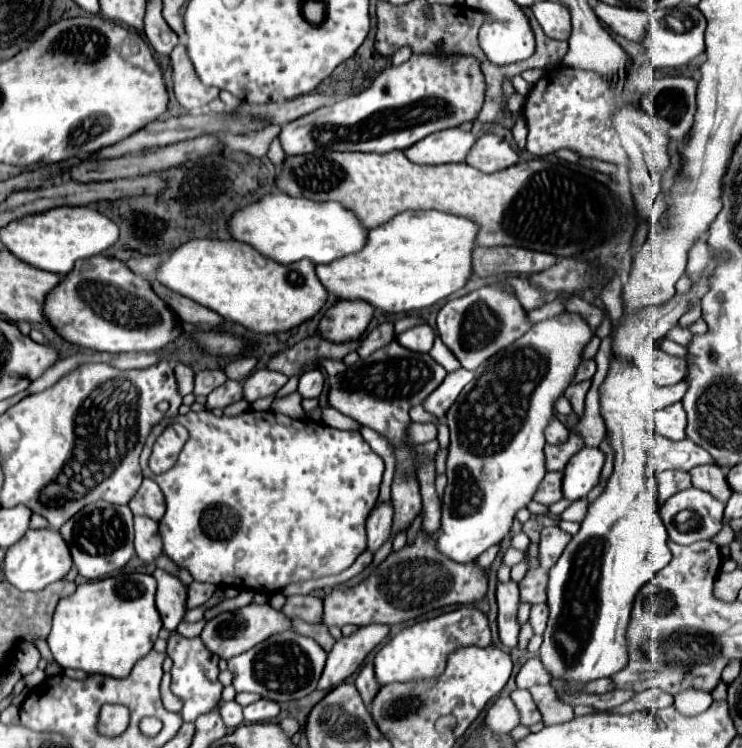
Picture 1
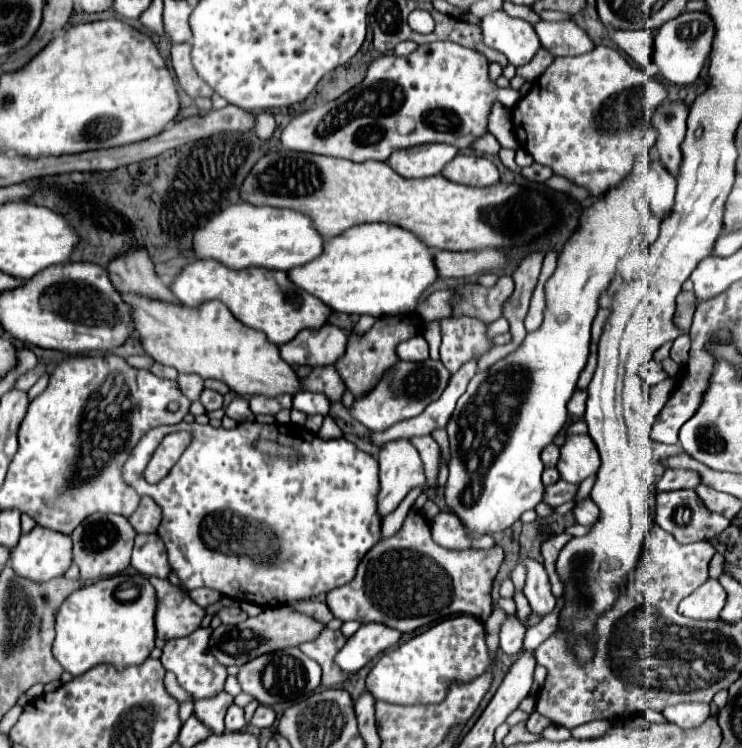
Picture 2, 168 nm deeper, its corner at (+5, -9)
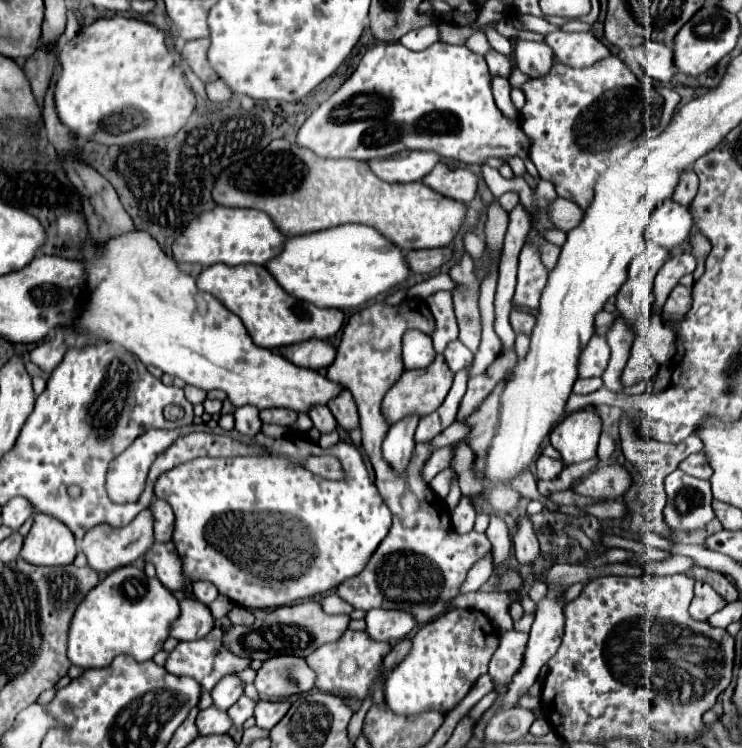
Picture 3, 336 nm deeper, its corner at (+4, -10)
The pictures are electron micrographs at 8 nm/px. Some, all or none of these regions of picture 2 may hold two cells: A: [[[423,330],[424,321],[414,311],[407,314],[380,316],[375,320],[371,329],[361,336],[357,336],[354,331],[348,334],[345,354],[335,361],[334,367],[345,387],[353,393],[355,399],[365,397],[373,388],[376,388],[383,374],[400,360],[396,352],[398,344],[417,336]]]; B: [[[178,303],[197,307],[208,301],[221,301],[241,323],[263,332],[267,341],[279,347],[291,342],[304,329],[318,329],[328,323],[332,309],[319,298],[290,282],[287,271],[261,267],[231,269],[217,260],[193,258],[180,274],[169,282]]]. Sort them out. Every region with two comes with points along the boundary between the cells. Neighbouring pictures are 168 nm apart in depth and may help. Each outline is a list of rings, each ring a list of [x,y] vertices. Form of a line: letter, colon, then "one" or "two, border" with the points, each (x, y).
A: one
B: one

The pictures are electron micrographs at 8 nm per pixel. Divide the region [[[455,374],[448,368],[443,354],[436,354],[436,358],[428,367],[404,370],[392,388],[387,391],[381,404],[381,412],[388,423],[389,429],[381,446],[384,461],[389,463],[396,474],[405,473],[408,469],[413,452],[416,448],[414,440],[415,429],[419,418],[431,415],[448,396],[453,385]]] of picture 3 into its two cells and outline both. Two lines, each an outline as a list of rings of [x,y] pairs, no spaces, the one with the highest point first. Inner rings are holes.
[[[436,354],[436,358],[428,367],[404,370],[392,388],[387,391],[381,404],[381,412],[389,426],[399,423],[402,419],[417,415],[418,418],[431,415],[448,396],[453,385],[455,374],[448,368],[443,354]]]
[[[413,415],[389,426],[388,432],[386,432],[381,453],[384,461],[389,463],[396,474],[405,473],[409,467],[417,445],[414,434],[418,423],[419,418],[417,415]]]

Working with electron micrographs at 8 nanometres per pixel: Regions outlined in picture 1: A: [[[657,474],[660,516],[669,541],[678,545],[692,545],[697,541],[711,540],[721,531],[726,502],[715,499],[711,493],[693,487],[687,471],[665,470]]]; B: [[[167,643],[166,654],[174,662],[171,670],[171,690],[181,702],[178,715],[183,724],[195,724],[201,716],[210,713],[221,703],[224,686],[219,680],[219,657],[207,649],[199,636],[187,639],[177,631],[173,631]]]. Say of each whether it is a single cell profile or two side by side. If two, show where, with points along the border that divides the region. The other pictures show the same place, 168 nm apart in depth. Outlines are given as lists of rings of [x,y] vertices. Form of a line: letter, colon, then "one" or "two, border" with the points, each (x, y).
A: two, border (692, 487), (679, 490), (661, 506)
B: one

